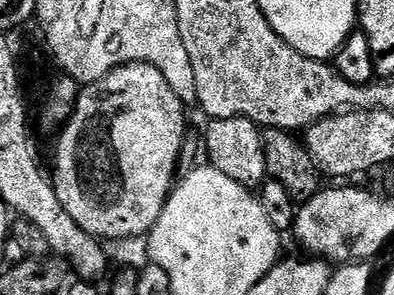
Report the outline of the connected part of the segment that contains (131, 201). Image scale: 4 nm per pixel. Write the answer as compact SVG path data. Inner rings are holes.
M128 63L125 67L115 67L106 77L98 81L81 86L76 96L76 107L72 111L67 123L59 132L60 140L56 143L56 168L50 171L52 188L58 193L58 201L62 201L62 209L74 217L74 221L86 233L93 235L95 239L109 241L108 239L136 239L139 235L144 235L152 226L160 223L160 214L166 205L168 196L173 194L172 178L178 175L177 163L180 159L180 150L183 145L183 135L186 128L184 121L184 111L186 105L170 89L166 77L158 69L154 69L149 63Z

